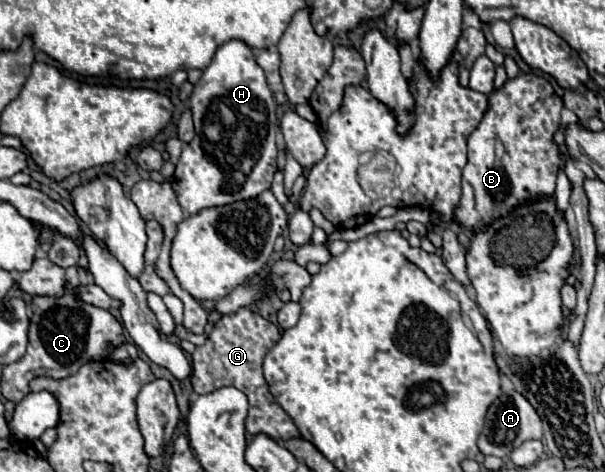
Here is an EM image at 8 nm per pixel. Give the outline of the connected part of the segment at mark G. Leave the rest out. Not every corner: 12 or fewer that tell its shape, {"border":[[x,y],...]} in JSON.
{"border":[[242,307],[192,353],[192,387],[232,385],[246,431],[298,437],[262,375],[276,325]]}

